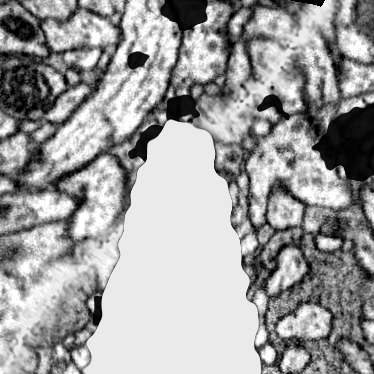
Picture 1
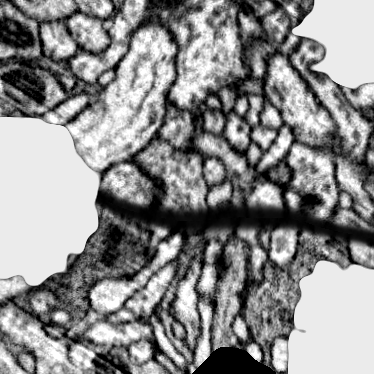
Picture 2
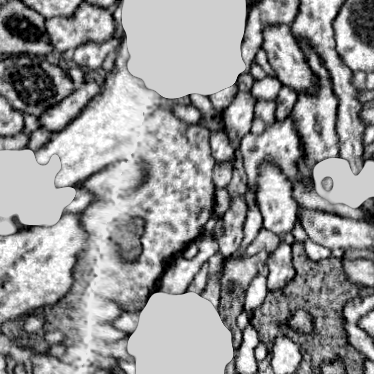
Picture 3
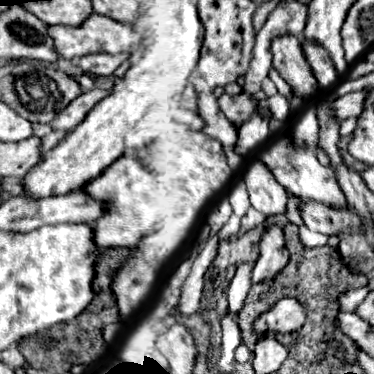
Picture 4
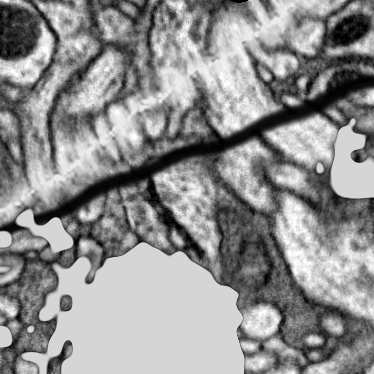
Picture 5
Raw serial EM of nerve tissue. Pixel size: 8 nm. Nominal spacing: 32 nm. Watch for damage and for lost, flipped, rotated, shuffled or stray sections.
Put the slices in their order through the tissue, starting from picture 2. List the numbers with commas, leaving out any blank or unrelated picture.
2, 5, 3, 4, 1

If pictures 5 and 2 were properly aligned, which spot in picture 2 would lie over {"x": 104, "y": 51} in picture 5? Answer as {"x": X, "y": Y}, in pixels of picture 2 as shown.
{"x": 284, "y": 57}

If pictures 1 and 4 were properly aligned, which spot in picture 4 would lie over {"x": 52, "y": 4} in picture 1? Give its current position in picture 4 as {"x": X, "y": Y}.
{"x": 64, "y": 12}

